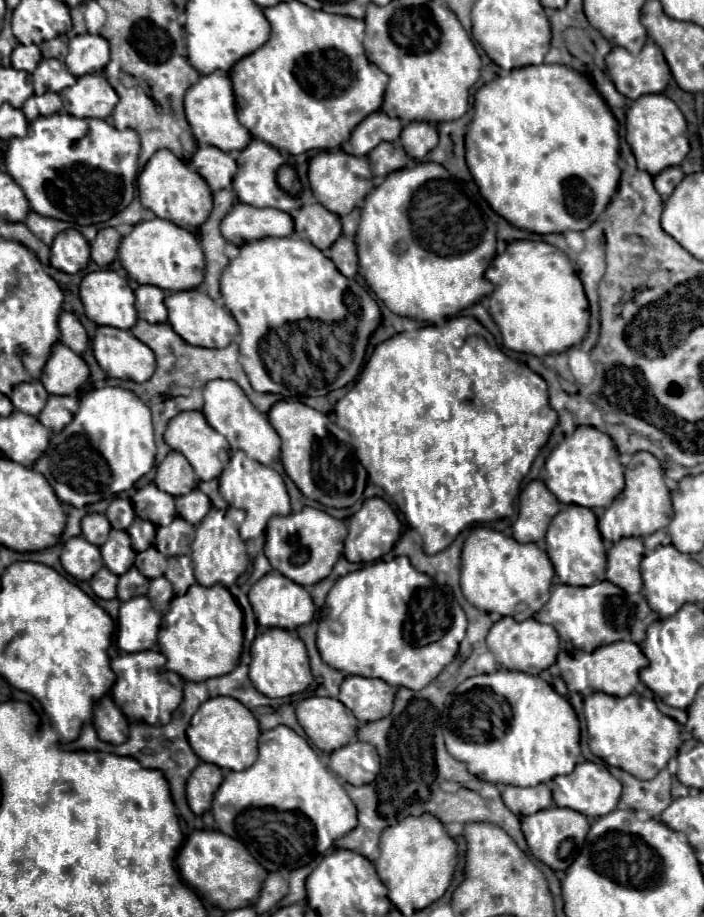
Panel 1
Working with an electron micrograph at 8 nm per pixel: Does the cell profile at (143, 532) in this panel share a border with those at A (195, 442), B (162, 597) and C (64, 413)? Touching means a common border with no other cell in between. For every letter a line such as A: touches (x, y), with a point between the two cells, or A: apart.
A: apart
B: apart
C: apart

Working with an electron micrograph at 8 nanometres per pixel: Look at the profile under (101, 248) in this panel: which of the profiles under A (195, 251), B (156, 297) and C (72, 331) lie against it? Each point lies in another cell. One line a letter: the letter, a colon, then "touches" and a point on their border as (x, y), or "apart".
A: touches (118, 245)
B: apart
C: apart

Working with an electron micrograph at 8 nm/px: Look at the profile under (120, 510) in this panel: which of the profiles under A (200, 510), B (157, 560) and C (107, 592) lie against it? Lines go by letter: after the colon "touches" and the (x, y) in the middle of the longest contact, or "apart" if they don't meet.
A: apart
B: apart
C: apart

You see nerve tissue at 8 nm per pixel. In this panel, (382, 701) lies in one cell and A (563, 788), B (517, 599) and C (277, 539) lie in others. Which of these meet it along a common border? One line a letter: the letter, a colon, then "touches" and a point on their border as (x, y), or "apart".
A: apart
B: apart
C: apart

